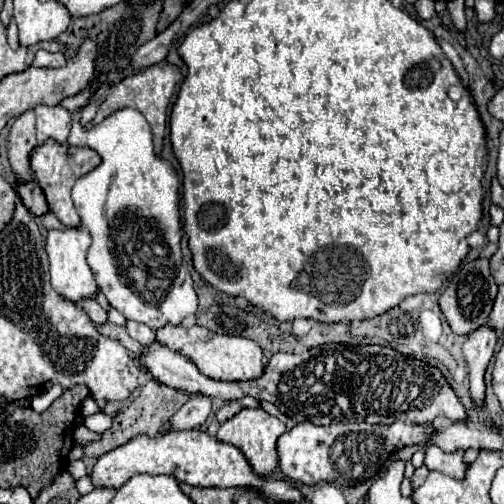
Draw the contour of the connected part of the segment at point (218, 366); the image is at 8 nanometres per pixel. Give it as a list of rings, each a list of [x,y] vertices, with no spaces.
[[[165,324],[165,328],[155,330],[157,342],[167,346],[173,352],[179,352],[187,356],[201,374],[213,378],[213,380],[253,380],[261,376],[265,370],[263,366],[263,352],[257,342],[243,338],[243,336],[227,336],[227,334],[215,334],[203,326],[171,326]]]

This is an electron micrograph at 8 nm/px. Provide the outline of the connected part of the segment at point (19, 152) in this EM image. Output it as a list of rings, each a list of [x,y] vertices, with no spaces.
[[[33,110],[23,112],[15,118],[11,132],[9,132],[9,162],[19,182],[31,180],[31,168],[29,168],[29,154],[37,146],[35,138],[35,116]]]

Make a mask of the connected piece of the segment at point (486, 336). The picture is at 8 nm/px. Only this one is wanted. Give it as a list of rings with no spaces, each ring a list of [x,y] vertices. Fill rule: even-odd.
[[[481,326],[467,336],[463,344],[463,356],[469,366],[469,392],[475,406],[483,406],[485,402],[485,382],[483,374],[493,358],[497,344],[497,334],[489,326]]]

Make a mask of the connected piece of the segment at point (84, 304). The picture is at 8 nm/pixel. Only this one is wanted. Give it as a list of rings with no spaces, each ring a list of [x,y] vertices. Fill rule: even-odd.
[[[85,298],[85,300],[81,300],[79,306],[89,314],[91,322],[95,322],[95,324],[103,324],[103,322],[107,322],[107,314],[105,314],[105,310],[103,310],[93,298]]]

